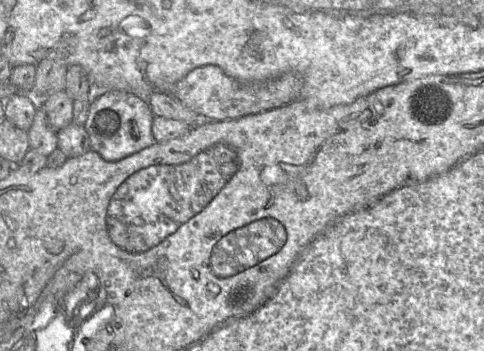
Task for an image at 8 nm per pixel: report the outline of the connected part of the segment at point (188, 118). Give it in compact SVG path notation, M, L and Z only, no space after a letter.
M153 92L147 98L147 101L154 116L180 120L190 127L210 121L186 107L174 96L165 92Z

